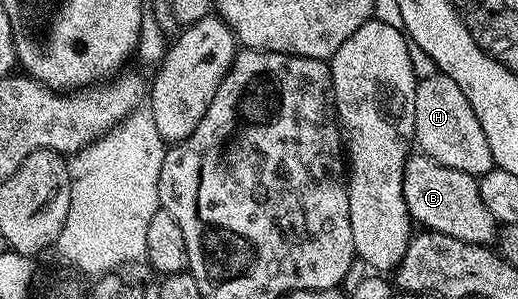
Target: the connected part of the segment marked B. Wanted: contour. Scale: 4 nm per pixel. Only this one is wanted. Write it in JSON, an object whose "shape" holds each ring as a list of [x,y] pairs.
{"shape":[[[410,153],[405,161],[403,196],[410,219],[425,230],[438,230],[440,234],[455,236],[455,240],[470,242],[476,246],[492,243],[499,234],[499,223],[480,198],[478,179],[467,172],[447,168],[426,154]]]}

